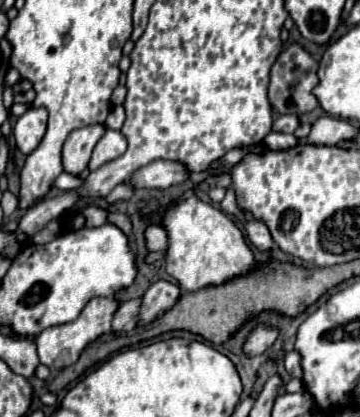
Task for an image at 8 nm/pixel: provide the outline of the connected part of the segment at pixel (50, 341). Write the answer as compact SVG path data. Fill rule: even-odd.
M111 295L111 297L93 297L81 311L81 315L71 321L71 323L63 323L63 325L55 325L45 329L39 337L37 337L37 347L39 347L39 361L51 369L61 369L67 367L71 363L75 363L79 359L79 353L99 335L111 331L111 321L113 315L119 309L119 301Z

